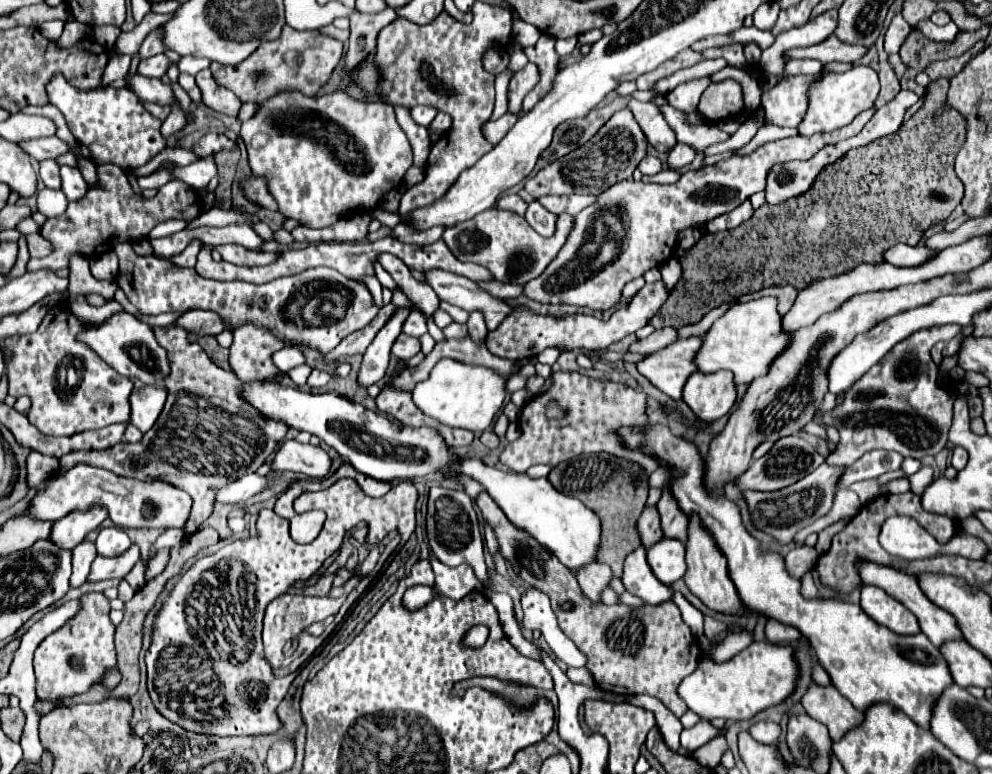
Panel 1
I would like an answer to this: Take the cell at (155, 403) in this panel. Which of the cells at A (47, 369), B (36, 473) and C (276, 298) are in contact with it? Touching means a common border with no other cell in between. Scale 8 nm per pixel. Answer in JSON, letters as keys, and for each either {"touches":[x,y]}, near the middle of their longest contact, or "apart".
{"A":{"touches":[129,404]},"B":"apart","C":"apart"}

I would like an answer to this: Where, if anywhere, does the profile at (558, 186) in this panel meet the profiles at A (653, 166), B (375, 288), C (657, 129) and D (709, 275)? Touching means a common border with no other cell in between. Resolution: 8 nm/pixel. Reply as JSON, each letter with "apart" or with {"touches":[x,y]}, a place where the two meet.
{"A":{"touches":[641,160]},"B":"apart","C":{"touches":[638,124]},"D":"apart"}

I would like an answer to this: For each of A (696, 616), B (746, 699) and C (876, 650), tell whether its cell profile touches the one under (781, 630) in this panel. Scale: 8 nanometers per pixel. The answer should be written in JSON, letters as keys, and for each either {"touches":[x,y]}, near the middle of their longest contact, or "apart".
{"A":"apart","B":{"touches":[777,643]},"C":{"touches":[786,624]}}

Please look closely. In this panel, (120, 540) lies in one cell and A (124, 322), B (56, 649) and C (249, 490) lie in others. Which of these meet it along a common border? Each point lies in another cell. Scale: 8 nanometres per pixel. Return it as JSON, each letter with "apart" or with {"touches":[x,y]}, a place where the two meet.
{"A":"apart","B":"apart","C":"apart"}

